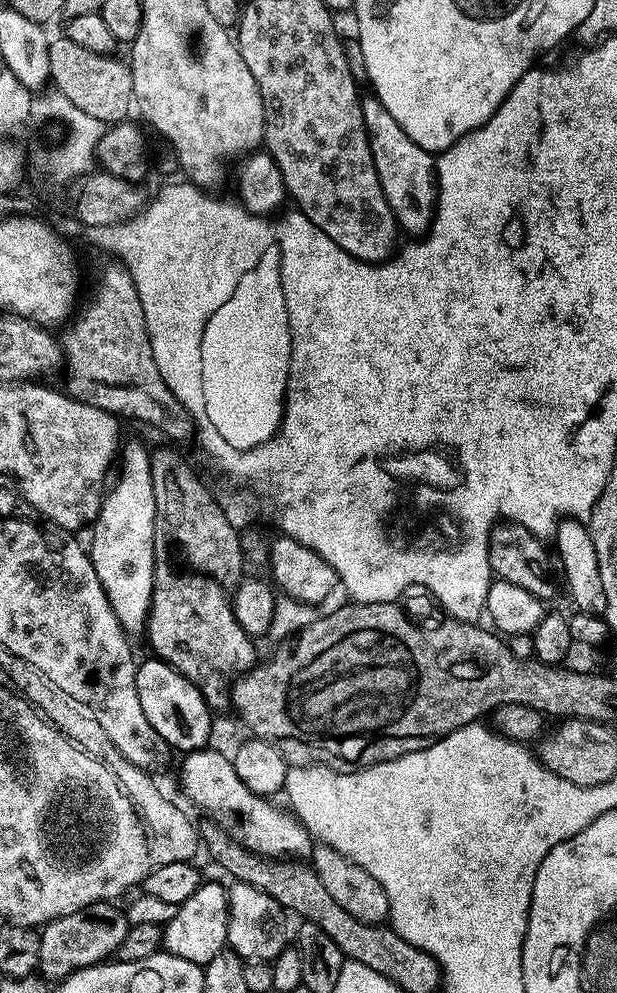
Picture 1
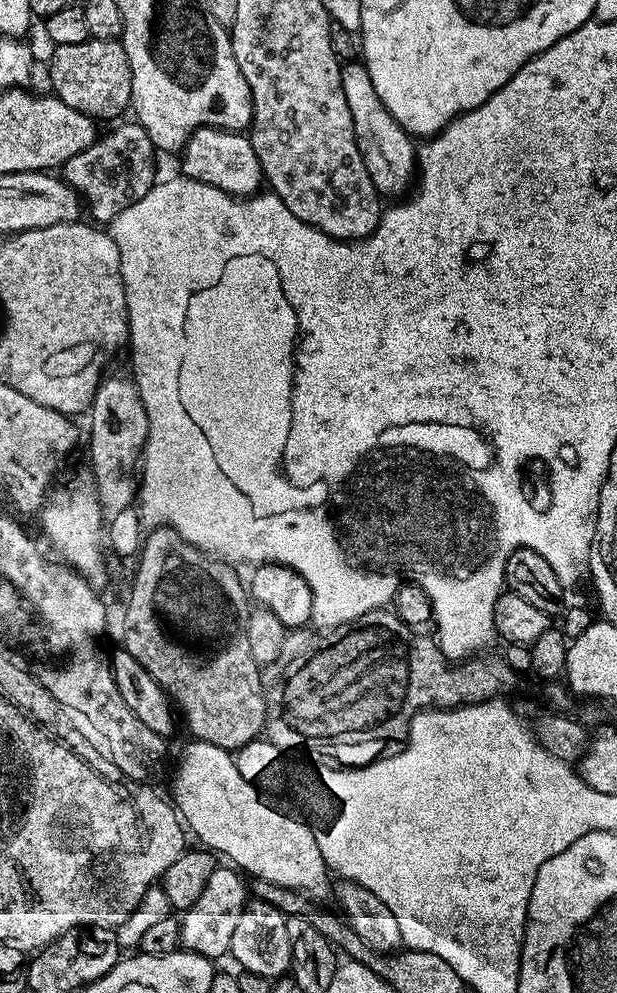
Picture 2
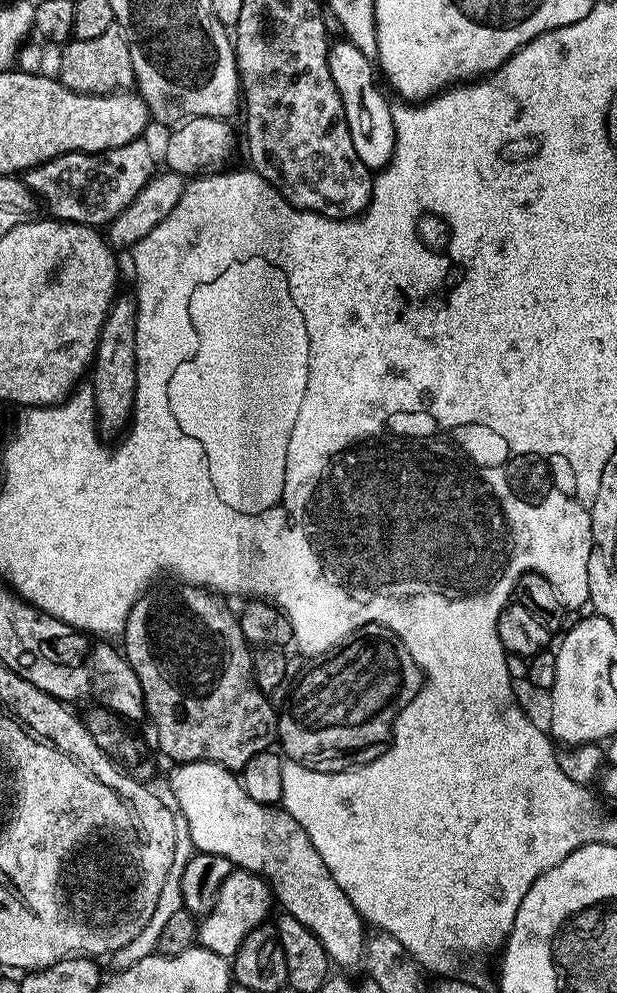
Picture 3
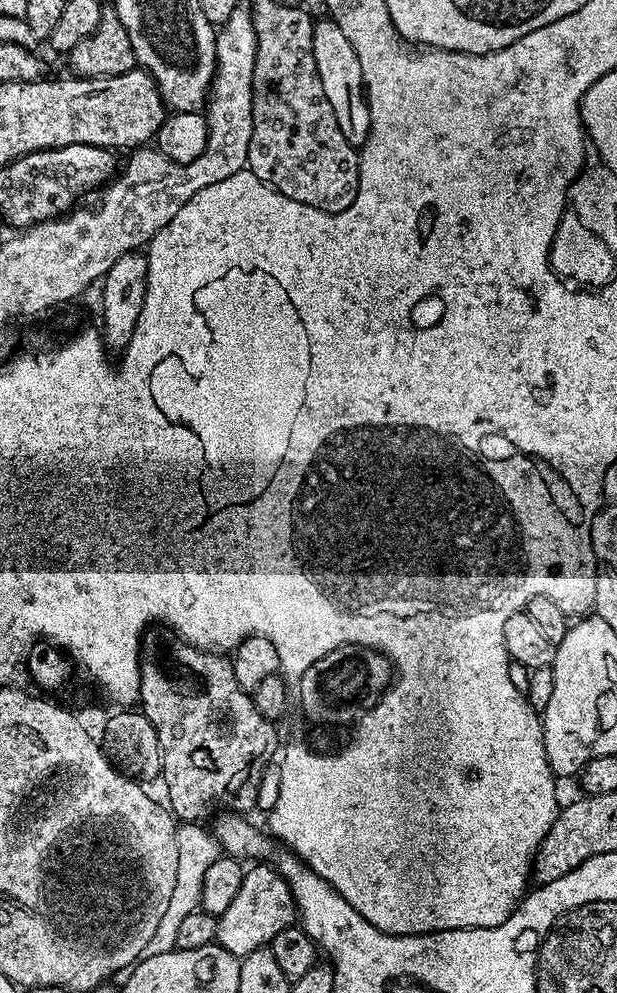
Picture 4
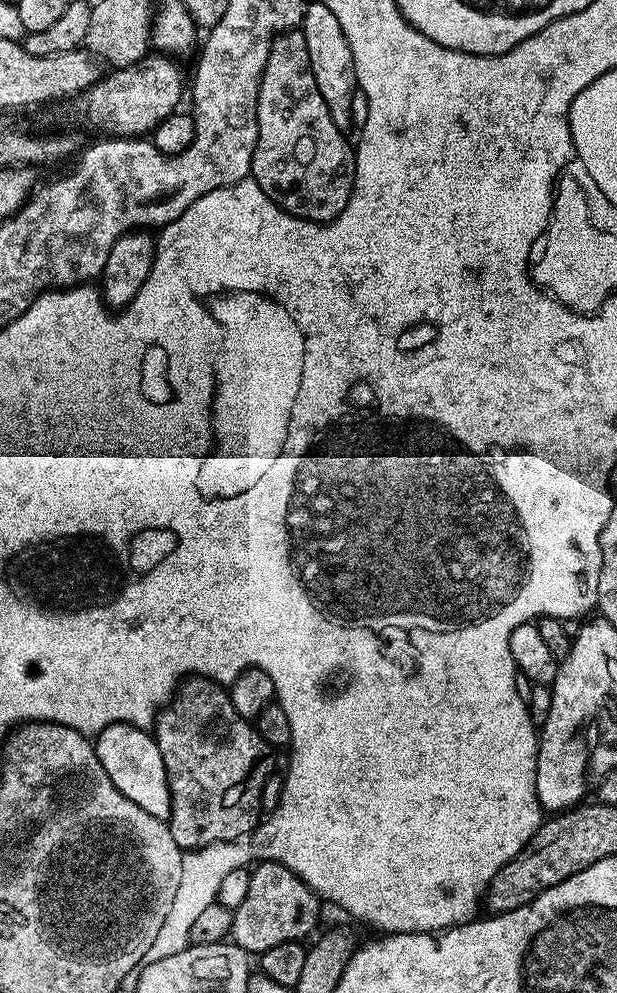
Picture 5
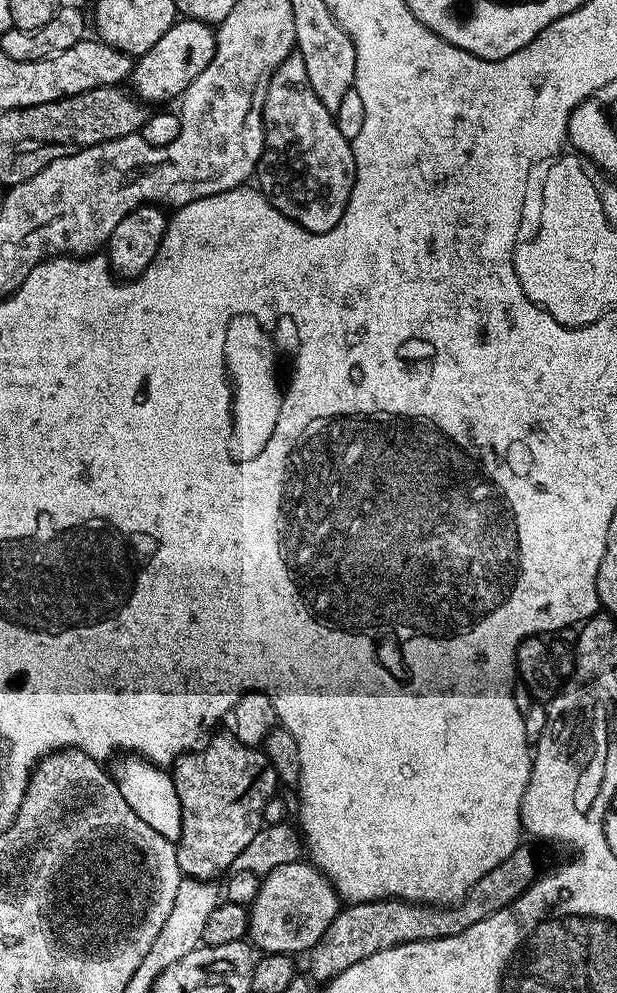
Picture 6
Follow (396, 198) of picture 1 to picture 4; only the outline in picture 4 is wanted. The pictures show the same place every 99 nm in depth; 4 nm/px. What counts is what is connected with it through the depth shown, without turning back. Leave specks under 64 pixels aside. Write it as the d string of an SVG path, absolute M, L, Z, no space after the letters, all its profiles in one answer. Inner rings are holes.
M320 18L314 23L314 66L318 66L318 78L322 78L322 90L326 90L326 98L334 110L334 118L338 118L338 130L346 134L346 142L362 146L366 142L372 121L368 109L366 85L362 78L362 62L358 54L354 54L354 46L347 40L342 26L338 26L338 22L334 22L331 18Z

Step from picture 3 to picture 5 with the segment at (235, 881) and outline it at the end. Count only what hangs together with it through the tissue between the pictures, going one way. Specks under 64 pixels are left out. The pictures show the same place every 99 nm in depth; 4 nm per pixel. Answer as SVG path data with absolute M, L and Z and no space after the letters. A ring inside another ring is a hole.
M279 859L259 861L251 869L251 873L246 899L232 914L231 943L237 944L249 954L259 954L270 950L270 946L279 946L281 942L307 941L317 931L321 898Z

